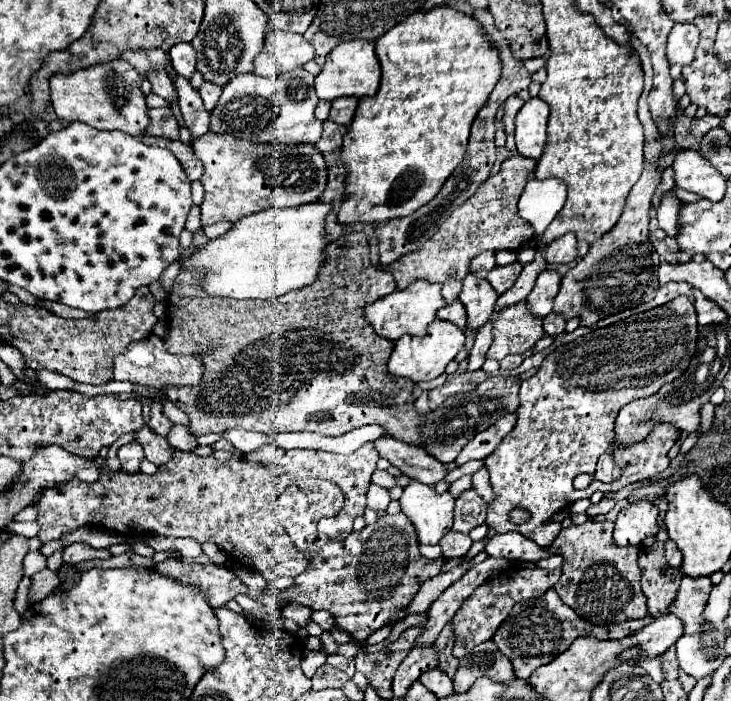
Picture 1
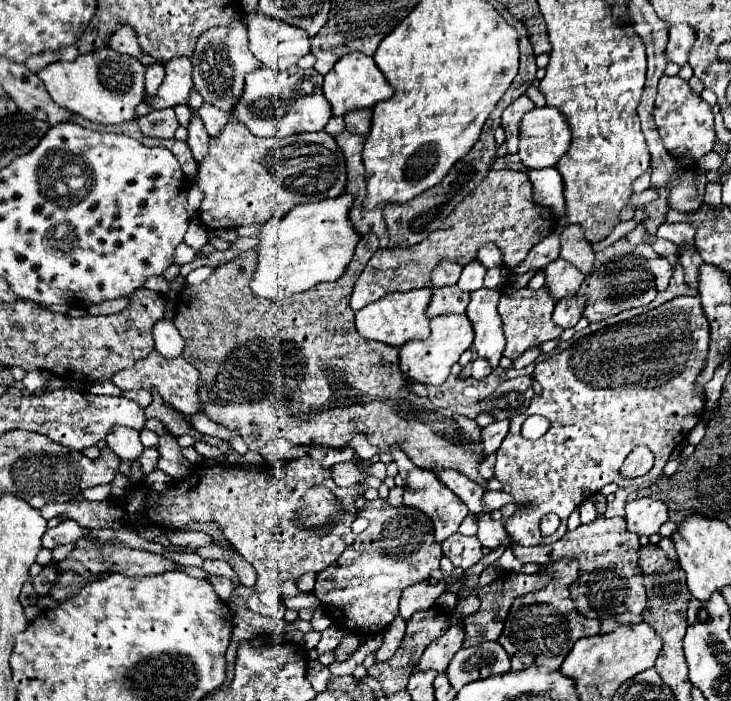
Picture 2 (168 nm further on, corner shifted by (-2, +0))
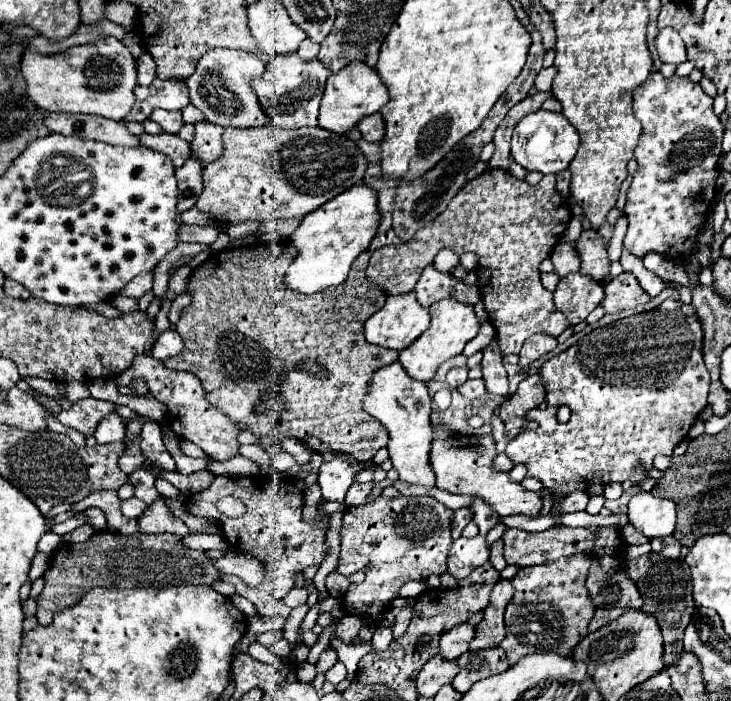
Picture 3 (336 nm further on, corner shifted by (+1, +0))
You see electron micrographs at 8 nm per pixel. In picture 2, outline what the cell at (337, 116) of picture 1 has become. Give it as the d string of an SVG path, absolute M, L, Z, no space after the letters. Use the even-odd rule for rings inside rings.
M366 108L360 112L348 112L348 116L344 116L346 130L352 134L366 136L370 130L370 118L372 118L372 110L366 110Z

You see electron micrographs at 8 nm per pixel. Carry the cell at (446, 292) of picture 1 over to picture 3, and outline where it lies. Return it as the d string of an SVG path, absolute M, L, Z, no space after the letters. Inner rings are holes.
M441 250L441 252L435 256L433 264L435 264L435 268L437 268L439 272L451 272L451 270L459 264L459 256L457 256L455 252Z

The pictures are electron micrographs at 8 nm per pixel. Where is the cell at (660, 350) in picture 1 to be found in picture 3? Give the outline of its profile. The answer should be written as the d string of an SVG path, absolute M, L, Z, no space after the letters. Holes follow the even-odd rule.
M665 300L655 310L617 320L585 334L585 338L569 350L547 360L539 374L547 390L547 408L527 412L527 418L537 420L539 428L535 432L523 430L509 442L505 452L515 464L525 464L529 476L545 484L555 496L555 504L569 492L587 490L595 482L645 482L645 474L653 468L653 458L657 454L673 456L673 448L687 438L691 424L707 404L711 382L703 364L703 328L695 308L675 300ZM559 406L569 406L573 412L567 424L557 420Z

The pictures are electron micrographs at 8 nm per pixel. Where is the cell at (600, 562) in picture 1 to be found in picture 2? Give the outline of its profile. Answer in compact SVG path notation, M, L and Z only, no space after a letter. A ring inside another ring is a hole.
M598 516L590 524L580 524L576 530L568 530L552 546L514 546L514 556L526 564L552 564L562 558L574 558L580 562L580 576L572 588L572 600L582 616L604 620L618 614L642 614L646 608L646 588L644 574L638 564L638 536L626 530L624 518L604 518Z

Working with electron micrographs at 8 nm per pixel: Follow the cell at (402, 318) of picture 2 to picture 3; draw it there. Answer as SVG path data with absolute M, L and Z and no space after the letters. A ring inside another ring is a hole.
M415 292L387 296L385 306L365 322L369 344L405 350L429 328L429 310L417 304Z

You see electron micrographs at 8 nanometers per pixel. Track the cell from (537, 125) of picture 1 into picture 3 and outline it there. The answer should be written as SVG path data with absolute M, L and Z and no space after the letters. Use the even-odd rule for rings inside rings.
M539 110L529 116L525 116L513 132L511 140L511 156L517 164L521 164L525 170L535 170L541 174L557 174L561 170L567 170L573 156L579 148L579 134L569 124L569 120L563 114Z

